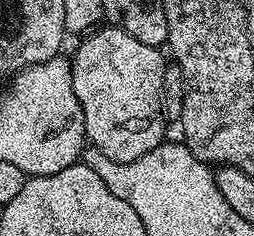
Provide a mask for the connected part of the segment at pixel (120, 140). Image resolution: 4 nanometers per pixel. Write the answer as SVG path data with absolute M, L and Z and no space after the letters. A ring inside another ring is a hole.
M103 28L88 32L70 58L73 91L77 91L81 115L85 115L87 141L117 163L133 163L165 141L161 111L165 60L156 46L141 43L120 29Z

